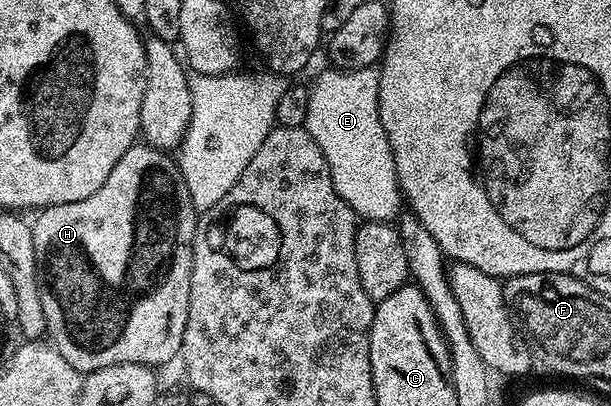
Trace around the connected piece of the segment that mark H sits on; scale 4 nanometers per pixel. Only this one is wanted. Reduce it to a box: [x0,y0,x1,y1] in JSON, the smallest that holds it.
[31,144,199,372]

